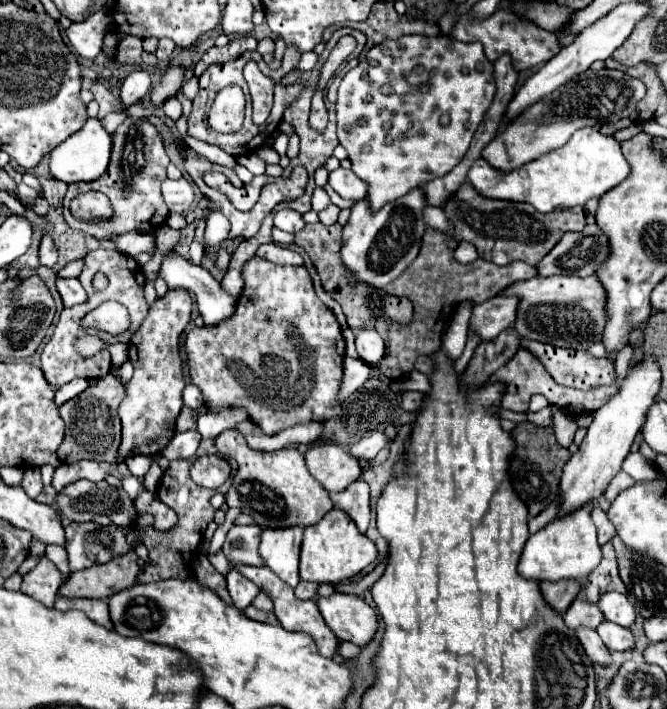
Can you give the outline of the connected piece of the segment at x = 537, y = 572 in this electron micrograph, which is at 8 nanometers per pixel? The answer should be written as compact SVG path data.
M586 503L580 509L550 521L546 527L542 527L534 535L530 535L526 545L524 545L520 563L518 563L520 575L526 579L536 579L536 581L542 581L542 579L550 579L550 581L578 579L578 581L584 581L586 575L590 575L590 571L602 559L600 545L596 541L596 527L594 527L594 521L590 517L592 509L594 509L594 503Z

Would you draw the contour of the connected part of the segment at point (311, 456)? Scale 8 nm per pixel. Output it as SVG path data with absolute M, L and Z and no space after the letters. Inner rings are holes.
M338 445L312 447L308 449L304 457L306 457L306 467L312 473L312 477L328 493L344 491L350 483L358 481L362 475L360 463Z

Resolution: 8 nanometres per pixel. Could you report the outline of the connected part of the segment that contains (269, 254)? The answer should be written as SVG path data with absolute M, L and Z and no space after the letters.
M270 243L270 245L260 245L260 249L256 251L256 255L262 257L262 259L272 261L272 263L276 263L276 265L302 265L300 253L290 251L290 249L286 249L286 247L280 247L280 245L274 245L274 243Z

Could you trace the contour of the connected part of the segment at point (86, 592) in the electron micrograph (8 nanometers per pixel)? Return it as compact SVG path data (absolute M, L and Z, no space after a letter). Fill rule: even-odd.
M130 551L110 563L88 567L84 571L74 571L60 587L62 597L88 597L88 599L108 599L114 593L128 589L136 583L140 571L138 555Z

